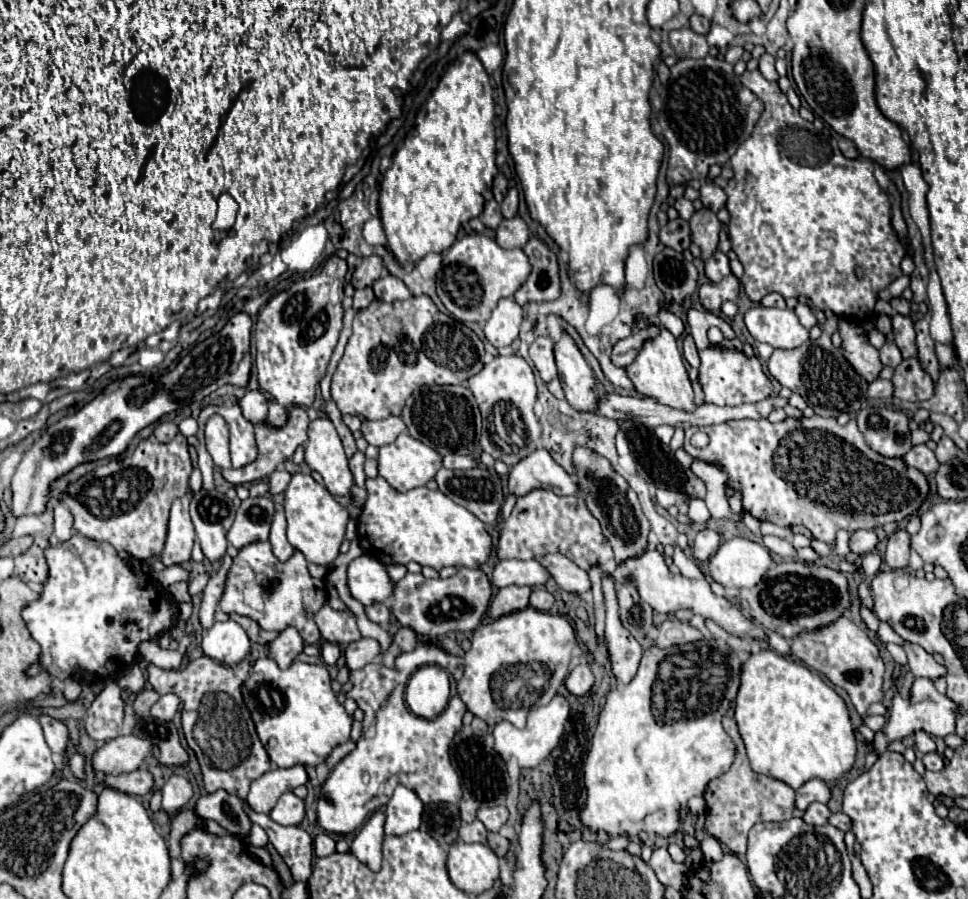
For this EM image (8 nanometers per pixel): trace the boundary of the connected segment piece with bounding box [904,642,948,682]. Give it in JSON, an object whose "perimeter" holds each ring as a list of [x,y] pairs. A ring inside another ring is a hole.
{"perimeter":[[[906,644],[904,646],[906,654],[908,654],[908,666],[912,670],[914,676],[924,676],[924,678],[930,678],[932,682],[936,682],[938,678],[946,676],[946,666],[944,664],[938,664],[932,654],[928,654],[926,650],[922,650],[918,644]]]}

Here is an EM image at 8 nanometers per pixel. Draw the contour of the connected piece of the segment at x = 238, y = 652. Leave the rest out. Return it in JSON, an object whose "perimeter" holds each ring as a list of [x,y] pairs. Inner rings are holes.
{"perimeter":[[[234,620],[214,622],[214,626],[202,636],[202,650],[208,658],[220,664],[236,666],[248,656],[250,640],[244,628]]]}

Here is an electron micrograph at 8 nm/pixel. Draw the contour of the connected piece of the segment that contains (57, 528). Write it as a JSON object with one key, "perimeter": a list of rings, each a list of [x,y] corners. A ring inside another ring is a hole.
{"perimeter":[[[56,504],[56,506],[54,506],[54,532],[52,532],[52,536],[50,536],[50,544],[52,544],[52,546],[62,544],[62,542],[66,542],[72,534],[74,534],[74,530],[72,530],[72,514],[68,512],[66,506]]]}

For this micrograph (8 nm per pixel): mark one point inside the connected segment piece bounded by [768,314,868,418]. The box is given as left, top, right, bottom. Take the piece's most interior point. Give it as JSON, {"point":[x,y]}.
{"point":[830,386]}

